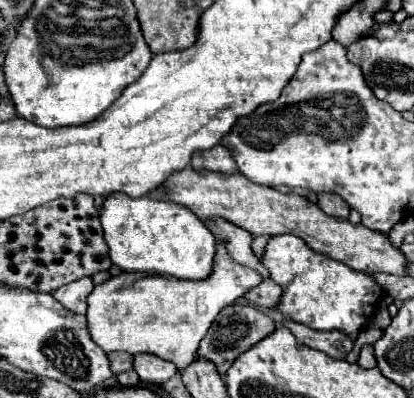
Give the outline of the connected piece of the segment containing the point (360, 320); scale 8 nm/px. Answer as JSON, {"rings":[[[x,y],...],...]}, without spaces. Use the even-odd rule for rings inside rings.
{"rings":[[[279,234],[279,236],[271,236],[267,246],[265,246],[265,252],[263,252],[263,266],[269,270],[269,276],[281,286],[283,290],[283,296],[277,304],[277,312],[281,312],[287,320],[293,320],[293,322],[299,322],[299,324],[305,324],[313,330],[345,330],[351,338],[357,338],[359,330],[371,320],[373,312],[377,310],[377,304],[383,296],[383,290],[381,286],[377,286],[367,274],[363,272],[357,272],[357,270],[351,270],[349,266],[325,256],[325,254],[319,254],[319,252],[313,252],[305,246],[305,242],[301,242],[301,238],[293,236],[293,234]]]}

